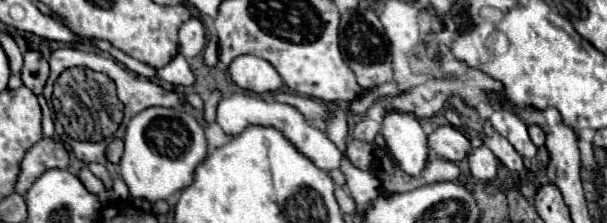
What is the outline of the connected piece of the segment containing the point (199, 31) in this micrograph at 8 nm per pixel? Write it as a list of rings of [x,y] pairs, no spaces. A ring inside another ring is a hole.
[[[198,19],[186,21],[180,31],[178,31],[178,51],[184,57],[196,57],[204,49],[206,37],[204,37],[204,27]]]

